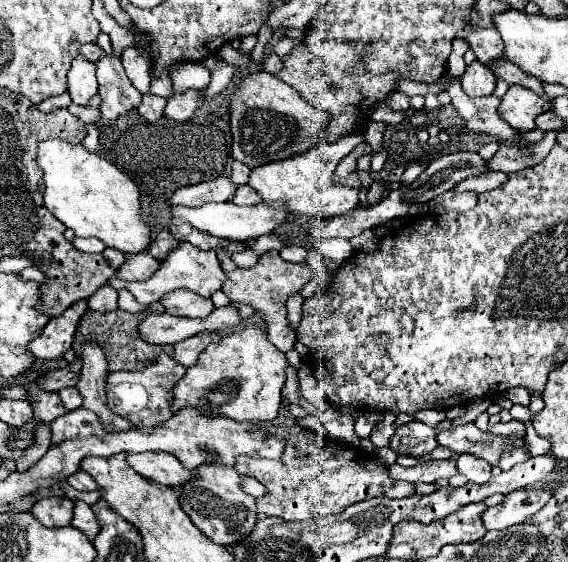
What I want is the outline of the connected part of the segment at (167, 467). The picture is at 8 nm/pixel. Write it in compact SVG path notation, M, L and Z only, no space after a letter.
M145 452L145 454L127 454L129 466L141 474L143 478L155 480L163 486L183 486L189 480L195 480L197 474L193 470L185 470L181 462L167 452Z

